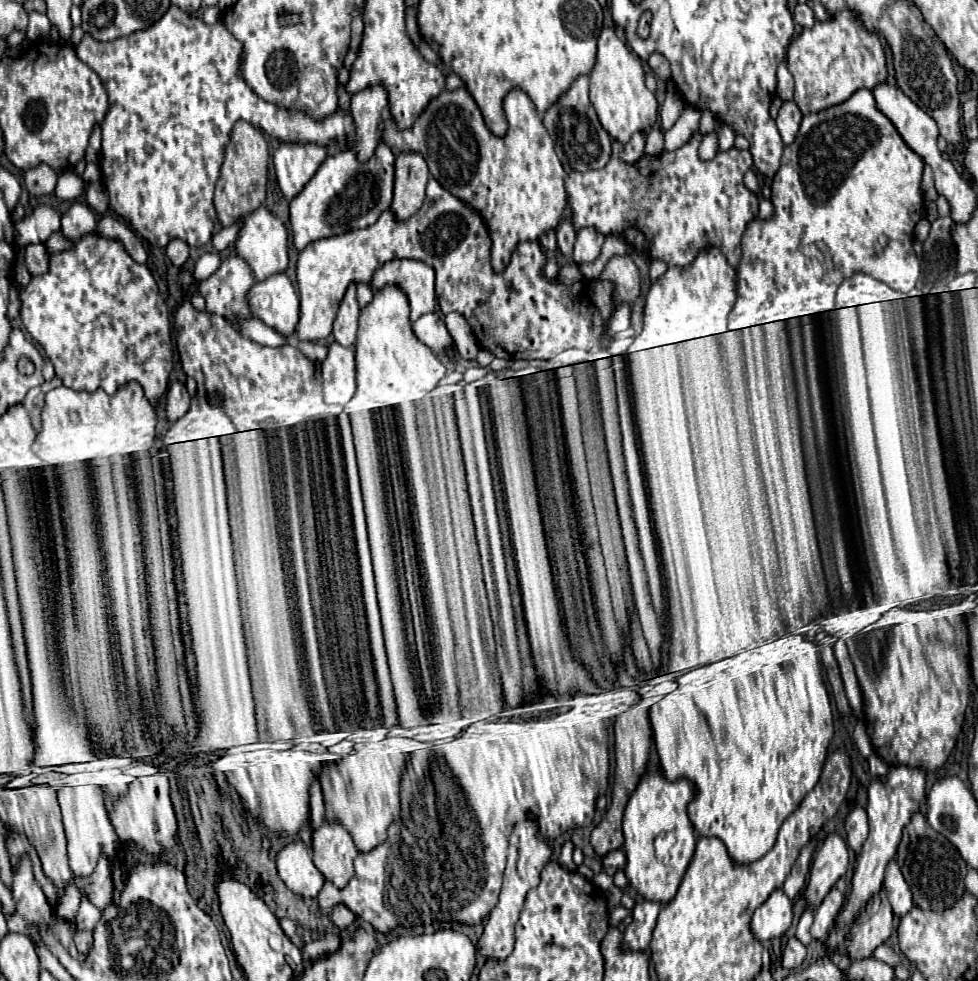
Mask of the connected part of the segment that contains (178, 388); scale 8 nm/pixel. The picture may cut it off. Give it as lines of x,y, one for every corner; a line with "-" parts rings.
174,381
166,393
166,417
168,421
176,421
188,413
192,395
184,387
184,383

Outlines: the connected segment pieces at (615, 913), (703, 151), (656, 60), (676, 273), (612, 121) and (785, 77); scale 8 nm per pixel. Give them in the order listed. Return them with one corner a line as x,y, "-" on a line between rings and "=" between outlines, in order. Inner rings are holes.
617,906
609,909
609,925
612,927
617,927
631,913
632,910
626,909
623,906
=
710,133
702,139
702,145
698,149
698,155
702,161
710,161
714,155
716,155
716,149
718,149
718,143
716,143
716,133
=
652,53
650,57
648,57
648,65
650,65
650,69
654,71
654,75
658,77
658,79
670,79
670,65
668,65
668,61
664,59
664,55
660,55
660,53
=
704,247
698,251
696,259
688,265
688,267
668,267
668,271
656,279
646,295
646,307
644,307
644,329
642,333
634,339
634,343
630,345
628,353
636,353
636,351
648,351
648,349
656,349
656,347
666,347
666,345
674,345
676,343
692,343
692,339
702,339
702,337
712,337
712,335
720,335
724,331
728,331
726,327
726,319
730,309
736,303
736,273
734,269
728,265
726,257
720,253
718,247
-
678,323
696,323
696,331
694,327
678,325
=
604,27
598,37
598,57
590,73
590,101
604,129
620,143
626,143
636,131
648,131
656,123
658,103
654,93
644,85
644,69
640,59
610,27
=
784,61
778,65
778,95
784,101
794,97
794,79
792,79
792,75
790,75
790,71
788,71

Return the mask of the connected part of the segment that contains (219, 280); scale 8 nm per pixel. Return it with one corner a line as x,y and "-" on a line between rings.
226,257
214,275
200,281
200,295
206,299
206,311
222,315
230,323
252,319
254,315
248,307
250,277
254,277
254,273
242,257

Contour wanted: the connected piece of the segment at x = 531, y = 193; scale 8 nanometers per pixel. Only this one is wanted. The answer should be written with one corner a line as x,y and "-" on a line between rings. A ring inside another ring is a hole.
466,87
454,89
454,91
442,91
436,99
428,103
428,107
418,115
412,127
400,129
398,123
390,117
382,125
382,141
392,147
394,153
420,153
424,161
428,163
430,173
436,177
436,181
448,189
458,199
466,201
470,207
474,207
486,221
492,237
492,267
496,273
502,273
506,265
510,263
512,251
520,241
534,241
544,231
554,229
566,209
566,187
564,177
566,171
554,151
554,143
542,125
542,117
538,115
534,103
522,89
512,89
504,97
503,109
508,117
508,133
504,137
496,137
488,131
488,127
482,121
482,113
468,93

